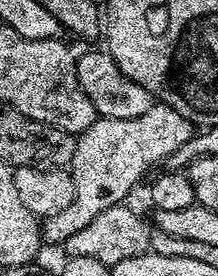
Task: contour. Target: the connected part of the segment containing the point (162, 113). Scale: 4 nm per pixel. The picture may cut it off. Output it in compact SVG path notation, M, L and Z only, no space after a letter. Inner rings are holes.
M151 103L150 109L140 118L108 118L95 120L88 130L76 139L74 157L70 159L68 171L74 183L74 201L70 206L41 221L42 239L47 245L65 245L72 234L84 230L100 210L116 206L127 199L126 195L142 180L149 168L157 169L158 163L167 161L171 154L180 150L184 142L196 135L194 121L184 118L172 106Z

